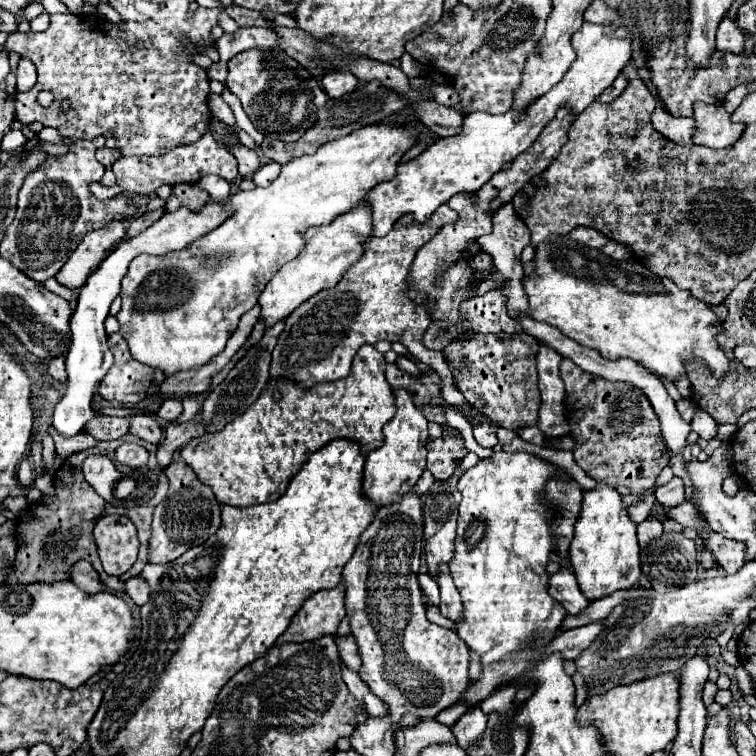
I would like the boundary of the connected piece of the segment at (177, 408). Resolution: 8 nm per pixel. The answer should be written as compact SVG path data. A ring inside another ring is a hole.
M169 398L167 402L163 402L163 404L161 404L161 408L159 408L157 416L159 416L159 418L163 418L165 422L171 422L171 420L175 420L175 418L181 414L181 410L183 410L181 400L173 400L173 398Z

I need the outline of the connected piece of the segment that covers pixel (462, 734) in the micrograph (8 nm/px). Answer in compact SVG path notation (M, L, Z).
M475 706L471 710L467 710L453 726L453 734L457 738L457 744L461 748L469 748L473 740L479 740L479 736L485 732L485 724L487 724L487 714Z

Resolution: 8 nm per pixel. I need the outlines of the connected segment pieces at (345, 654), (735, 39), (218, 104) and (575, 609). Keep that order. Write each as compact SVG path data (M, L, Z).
M349 634L349 636L335 636L335 642L337 642L337 648L339 648L341 660L343 660L349 668L359 670L361 656L359 656L359 648L357 648L355 638L353 638L351 634Z
M725 16L717 28L717 42L715 42L717 50L729 50L733 54L739 54L743 52L743 42L745 42L743 32L729 16Z
M209 94L209 108L211 108L213 116L217 116L219 120L223 120L225 124L229 124L229 126L237 126L237 124L235 124L233 110L229 108L229 104L227 104L221 96L217 96L217 94Z
M561 568L553 578L549 578L549 594L553 600L557 600L567 614L579 614L583 608L587 608L589 600L581 594L575 574L567 568Z

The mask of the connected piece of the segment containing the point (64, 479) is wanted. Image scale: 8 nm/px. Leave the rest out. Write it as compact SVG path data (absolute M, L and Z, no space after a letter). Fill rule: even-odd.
M103 442L93 448L87 448L83 452L77 452L69 456L63 466L55 472L53 476L53 486L55 494L53 496L43 496L37 502L29 502L27 510L17 518L17 528L15 528L15 540L17 540L17 556L11 568L5 568L5 582L15 584L33 584L33 582L61 582L61 580L71 580L71 568L79 560L87 560L93 564L93 568L99 572L101 582L105 584L107 590L113 590L115 594L125 592L125 580L141 574L143 566L147 564L147 546L149 546L149 536L151 532L139 532L139 558L137 564L123 576L109 576L103 572L99 554L97 554L97 544L93 540L93 526L101 516L105 516L105 506L107 502L87 484L87 480L81 474L81 464L89 454L103 454L115 462L115 450L121 446L119 442Z

